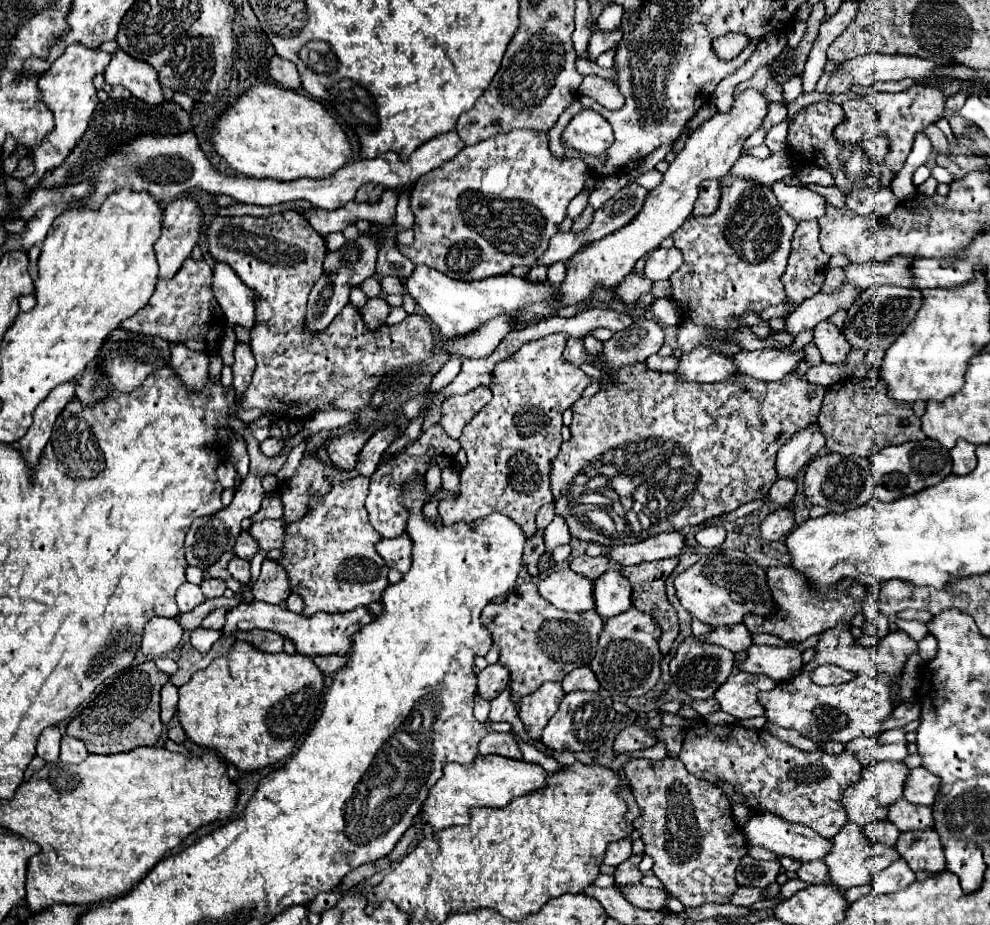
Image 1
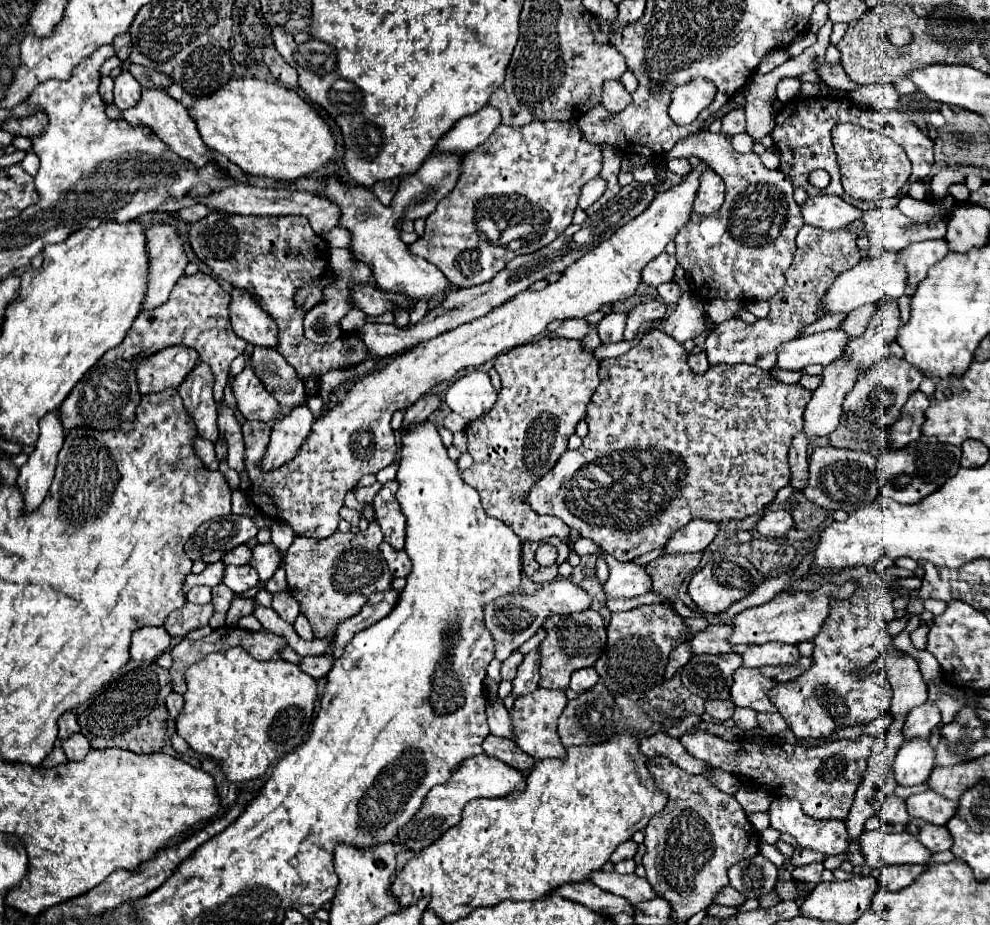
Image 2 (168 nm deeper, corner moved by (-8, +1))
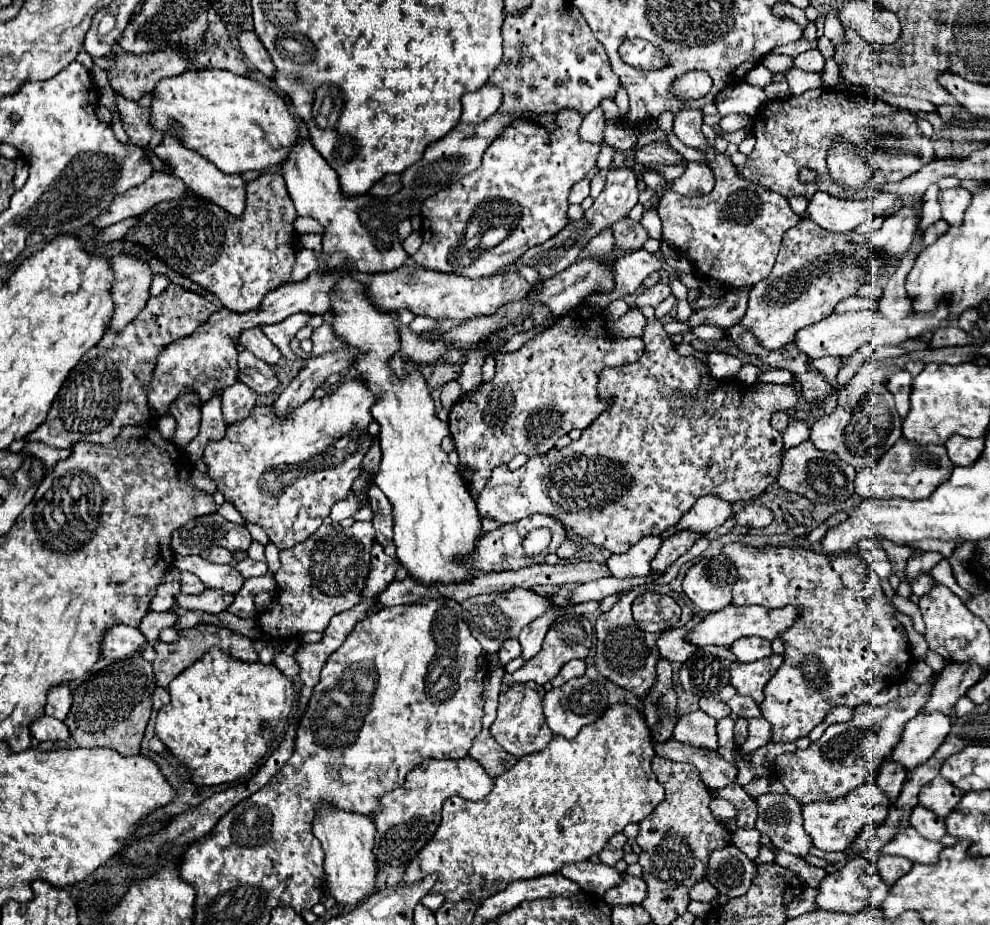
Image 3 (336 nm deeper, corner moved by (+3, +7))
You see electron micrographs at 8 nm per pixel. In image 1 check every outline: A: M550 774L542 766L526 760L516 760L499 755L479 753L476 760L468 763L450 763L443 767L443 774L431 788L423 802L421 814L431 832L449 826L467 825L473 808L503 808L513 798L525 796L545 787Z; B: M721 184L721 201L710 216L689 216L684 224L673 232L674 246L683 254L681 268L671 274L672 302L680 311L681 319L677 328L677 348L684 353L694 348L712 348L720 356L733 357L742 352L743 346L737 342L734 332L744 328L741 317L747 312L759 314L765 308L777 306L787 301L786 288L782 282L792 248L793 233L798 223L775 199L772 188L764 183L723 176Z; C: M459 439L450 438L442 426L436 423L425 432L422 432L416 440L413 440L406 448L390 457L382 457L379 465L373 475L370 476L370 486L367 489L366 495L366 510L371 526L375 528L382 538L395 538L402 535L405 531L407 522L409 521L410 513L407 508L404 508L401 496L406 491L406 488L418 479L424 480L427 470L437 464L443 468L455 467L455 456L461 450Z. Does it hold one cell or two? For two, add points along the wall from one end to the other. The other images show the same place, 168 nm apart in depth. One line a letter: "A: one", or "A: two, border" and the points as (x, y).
A: one
B: one
C: one

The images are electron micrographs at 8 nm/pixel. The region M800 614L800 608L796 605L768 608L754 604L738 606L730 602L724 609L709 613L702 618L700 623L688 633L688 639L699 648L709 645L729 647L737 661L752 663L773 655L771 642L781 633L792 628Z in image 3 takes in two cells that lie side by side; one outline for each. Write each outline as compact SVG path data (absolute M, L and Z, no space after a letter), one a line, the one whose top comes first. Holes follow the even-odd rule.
M730 602L724 609L715 611L715 613L709 613L706 617L702 618L700 623L695 625L692 631L688 633L688 639L693 645L697 645L699 648L709 645L730 647L737 639L749 636L768 639L768 641L772 642L781 633L792 628L792 625L800 617L800 614L800 608L796 605L768 608L754 604L738 606Z
M754 636L737 639L729 649L740 663L752 663L773 655L772 643L768 639Z

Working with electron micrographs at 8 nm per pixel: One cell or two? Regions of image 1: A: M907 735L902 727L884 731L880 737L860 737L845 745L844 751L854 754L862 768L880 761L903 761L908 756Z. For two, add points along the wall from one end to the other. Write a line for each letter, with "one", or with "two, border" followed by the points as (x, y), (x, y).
A: one

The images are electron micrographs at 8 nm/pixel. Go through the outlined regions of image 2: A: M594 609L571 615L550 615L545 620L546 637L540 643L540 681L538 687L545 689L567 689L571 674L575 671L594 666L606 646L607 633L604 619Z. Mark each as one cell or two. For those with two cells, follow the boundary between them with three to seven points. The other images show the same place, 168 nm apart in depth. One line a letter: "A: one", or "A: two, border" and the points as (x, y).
A: one

